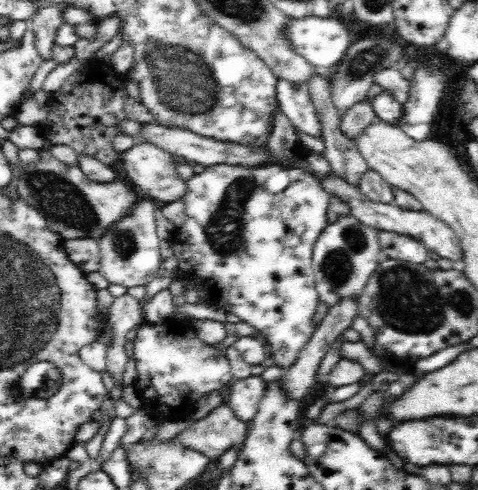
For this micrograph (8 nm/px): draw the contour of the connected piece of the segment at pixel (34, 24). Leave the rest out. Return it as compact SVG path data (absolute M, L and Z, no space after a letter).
M58 3L50 4L48 7L38 10L34 17L28 21L29 28L36 35L36 49L44 61L52 60L52 45L54 34L59 26L64 24L62 9Z

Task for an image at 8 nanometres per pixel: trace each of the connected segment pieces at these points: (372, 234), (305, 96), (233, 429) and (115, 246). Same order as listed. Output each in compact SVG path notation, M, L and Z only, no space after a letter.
M340 215L320 232L313 246L312 271L315 275L315 290L322 303L332 308L338 302L359 302L368 279L378 270L381 254L378 229L366 226L354 215Z
M278 79L276 90L279 109L291 120L293 126L310 136L321 138L322 125L318 120L308 85Z
M225 404L210 414L194 420L170 441L180 443L210 458L218 458L228 449L242 448L247 432L247 421L233 415Z
M139 195L133 202L130 212L108 227L97 241L101 261L99 273L111 284L118 284L132 290L138 286L146 286L156 277L162 256L160 254L160 238L156 233L156 209L159 206L151 198Z

